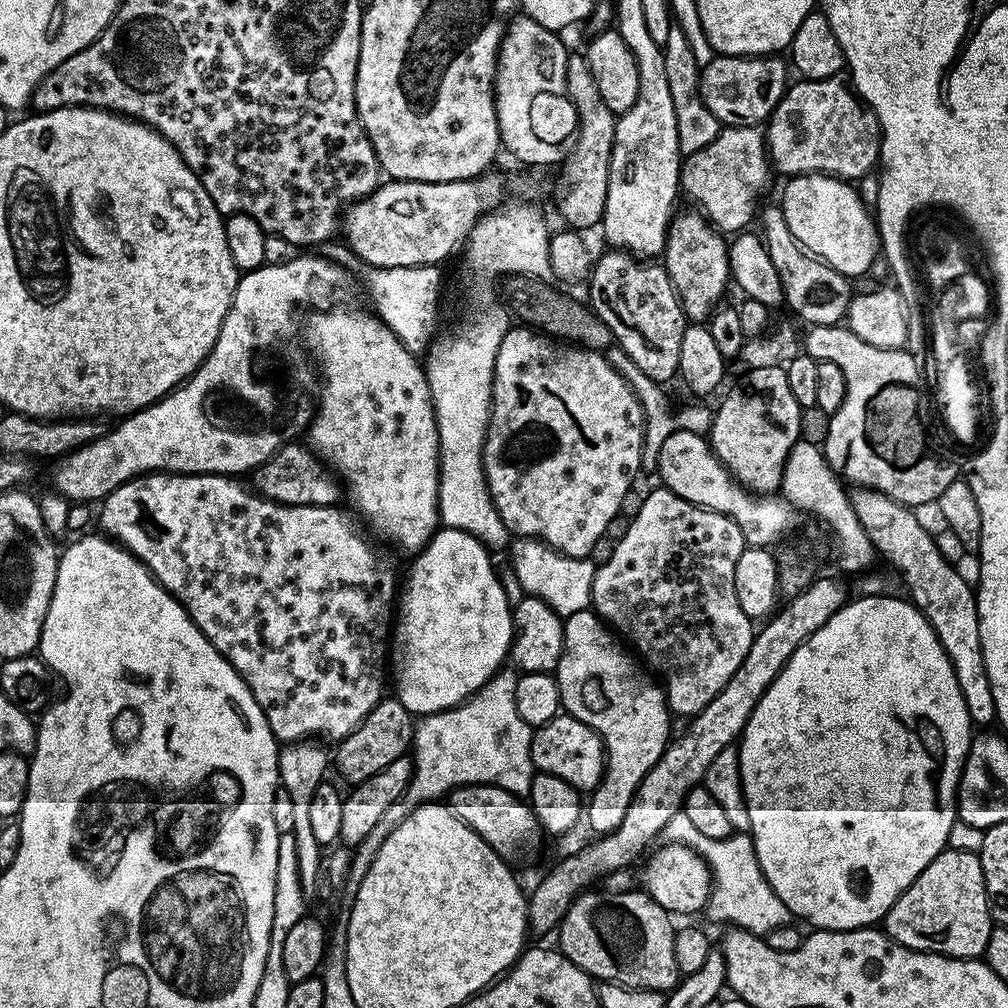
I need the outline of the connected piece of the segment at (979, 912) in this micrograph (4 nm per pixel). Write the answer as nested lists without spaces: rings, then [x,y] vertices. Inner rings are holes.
[[[959,848],[938,853],[934,862],[918,874],[916,881],[882,917],[883,931],[891,940],[919,952],[957,956],[959,960],[983,957],[988,951],[993,927],[980,857],[975,852],[962,852]]]

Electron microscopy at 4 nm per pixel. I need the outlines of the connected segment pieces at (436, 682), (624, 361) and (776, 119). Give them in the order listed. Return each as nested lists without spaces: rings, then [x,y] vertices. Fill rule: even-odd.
[[[441,527],[429,540],[426,547],[420,549],[416,560],[412,564],[412,569],[408,572],[408,581],[403,581],[402,591],[398,596],[398,611],[394,616],[394,627],[390,632],[390,676],[396,679],[395,699],[406,706],[406,710],[415,714],[417,717],[428,716],[432,712],[439,712],[442,708],[440,704],[440,688],[452,688],[455,684],[472,684],[479,686],[485,684],[490,677],[499,672],[502,665],[509,659],[512,646],[512,608],[508,596],[504,593],[504,588],[500,585],[500,580],[496,577],[496,568],[492,565],[489,549],[485,548],[478,538],[466,534],[462,530]]]
[[[613,346],[607,349],[606,355],[614,370],[622,376],[628,383],[636,399],[639,400],[642,410],[644,411],[644,450],[642,453],[642,468],[646,473],[656,472],[656,458],[662,450],[662,442],[666,442],[666,438],[670,438],[670,434],[675,432],[693,432],[699,436],[704,436],[711,429],[713,409],[707,408],[707,403],[696,402],[700,404],[688,404],[681,412],[676,412],[672,416],[672,404],[668,401],[668,396],[664,393],[665,389],[661,385],[655,384],[650,378],[646,378],[646,374],[642,374],[642,370],[638,370],[638,366],[634,366],[630,354],[626,354],[626,350],[622,350],[619,346]]]
[[[843,75],[831,76],[825,80],[806,80],[803,78],[797,79],[789,87],[788,91],[785,92],[784,96],[778,102],[778,106],[772,115],[768,117],[766,121],[766,151],[768,158],[773,169],[776,168],[784,175],[784,178],[791,178],[794,176],[803,176],[806,172],[822,172],[825,176],[838,176],[842,180],[849,182],[859,182],[864,179],[865,176],[869,175],[873,171],[872,167],[877,167],[880,164],[880,142],[882,139],[882,133],[880,130],[880,123],[878,118],[872,112],[871,108],[864,103],[856,94],[855,88],[852,87],[851,83]]]

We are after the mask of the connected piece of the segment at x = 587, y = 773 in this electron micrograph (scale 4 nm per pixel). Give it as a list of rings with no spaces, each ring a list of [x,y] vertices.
[[[558,714],[532,734],[532,767],[536,772],[554,774],[578,790],[597,788],[604,777],[604,744],[586,722],[567,714]]]

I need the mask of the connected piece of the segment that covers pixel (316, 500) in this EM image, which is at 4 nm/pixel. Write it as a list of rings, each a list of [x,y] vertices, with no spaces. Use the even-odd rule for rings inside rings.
[[[286,442],[279,448],[270,459],[262,462],[251,473],[251,487],[260,495],[265,496],[268,500],[274,500],[278,504],[286,506],[310,506],[316,504],[319,508],[326,508],[337,503],[336,499],[342,496],[342,484],[339,479],[326,467],[325,461],[315,455],[311,448],[300,442]]]

